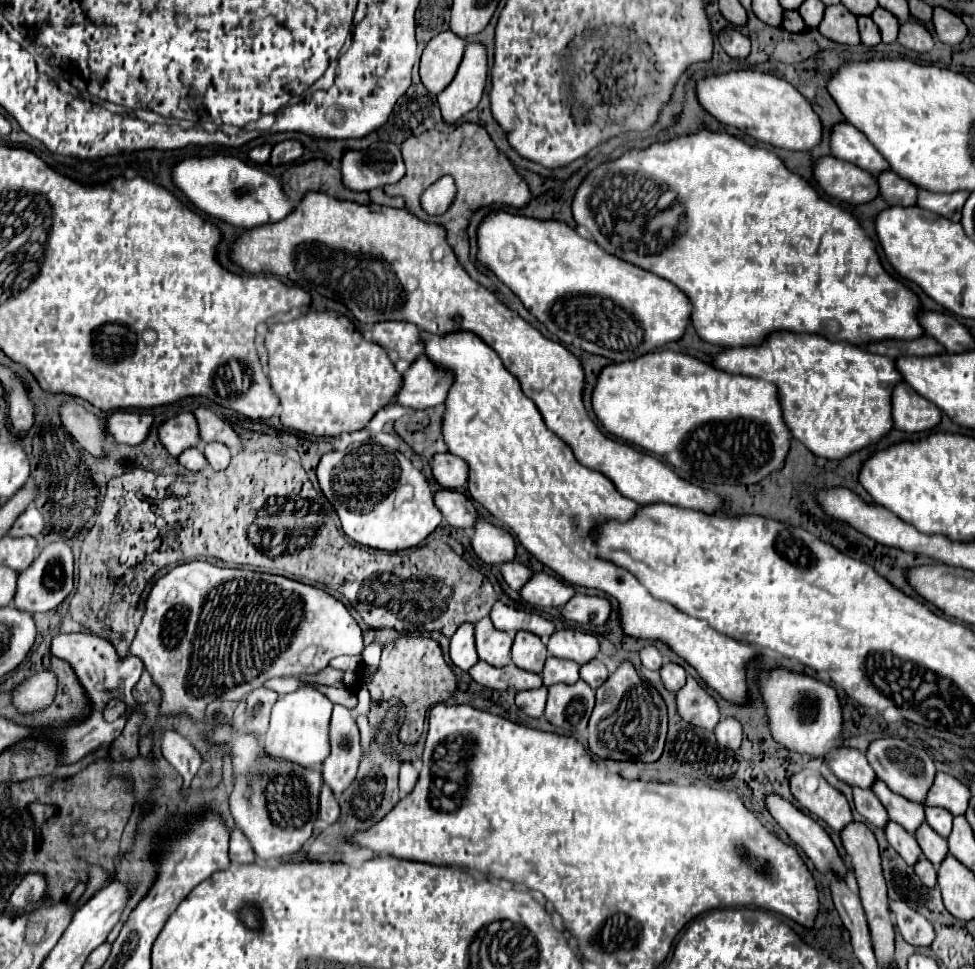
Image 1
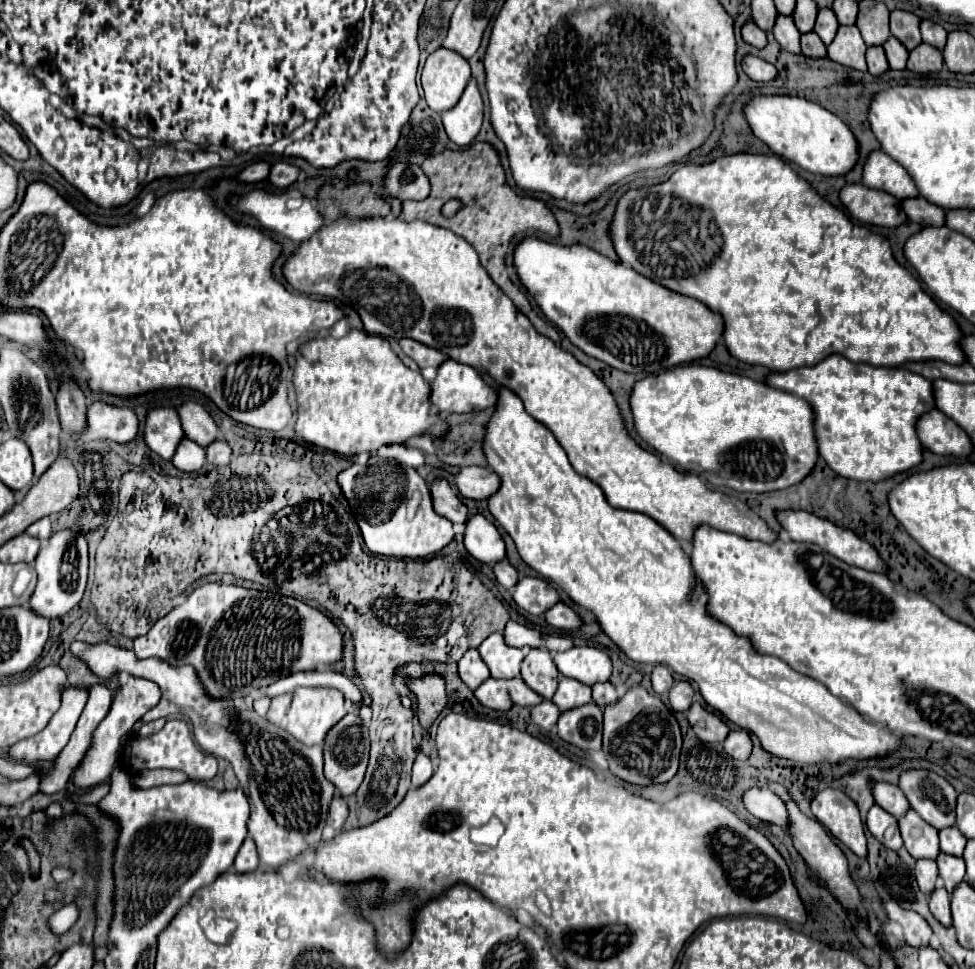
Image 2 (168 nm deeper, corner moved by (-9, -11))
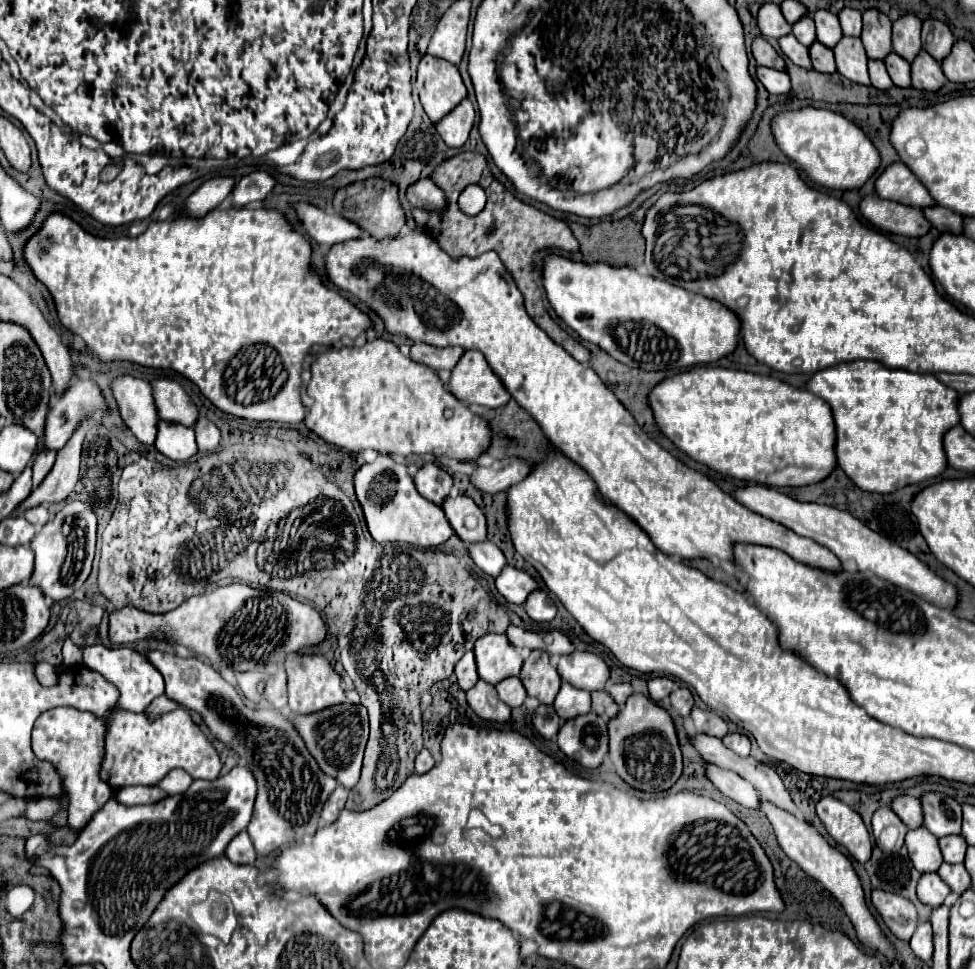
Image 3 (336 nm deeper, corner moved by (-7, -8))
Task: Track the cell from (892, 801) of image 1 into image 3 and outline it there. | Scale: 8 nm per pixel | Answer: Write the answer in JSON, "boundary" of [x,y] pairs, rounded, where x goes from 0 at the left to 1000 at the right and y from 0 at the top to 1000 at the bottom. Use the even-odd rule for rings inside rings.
{"boundary":[[[942,853],[931,858],[929,862],[929,874],[933,880],[935,893],[944,901],[960,901],[966,893],[966,882],[962,876],[962,866],[952,860],[950,853]]]}

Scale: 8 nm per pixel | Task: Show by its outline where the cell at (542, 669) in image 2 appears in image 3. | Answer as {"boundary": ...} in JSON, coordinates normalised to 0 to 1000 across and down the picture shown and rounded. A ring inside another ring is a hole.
{"boundary":[[[546,672],[533,692],[533,703],[544,719],[550,719],[558,728],[566,728],[574,711],[574,697],[564,684],[564,676],[558,672]]]}

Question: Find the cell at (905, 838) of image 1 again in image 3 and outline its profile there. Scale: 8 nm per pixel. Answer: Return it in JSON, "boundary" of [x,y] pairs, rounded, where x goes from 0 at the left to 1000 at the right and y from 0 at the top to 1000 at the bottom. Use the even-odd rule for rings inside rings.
{"boundary":[[[948,901],[942,909],[942,926],[952,936],[964,936],[976,920],[960,901]]]}

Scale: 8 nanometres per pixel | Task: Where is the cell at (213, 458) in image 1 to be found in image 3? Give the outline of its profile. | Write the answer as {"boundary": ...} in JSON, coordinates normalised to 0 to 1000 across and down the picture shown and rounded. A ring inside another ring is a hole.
{"boundary":[[[203,430],[203,437],[199,439],[199,447],[201,447],[201,457],[205,467],[217,465],[226,457],[226,443],[211,430]]]}

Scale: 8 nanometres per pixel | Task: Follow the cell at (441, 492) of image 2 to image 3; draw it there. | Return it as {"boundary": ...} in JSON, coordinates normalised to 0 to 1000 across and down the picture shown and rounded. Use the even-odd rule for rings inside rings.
{"boundary":[[[437,478],[427,486],[425,501],[429,501],[429,509],[433,513],[437,513],[439,517],[445,517],[447,521],[453,521],[453,517],[462,511],[464,492],[451,482]]]}

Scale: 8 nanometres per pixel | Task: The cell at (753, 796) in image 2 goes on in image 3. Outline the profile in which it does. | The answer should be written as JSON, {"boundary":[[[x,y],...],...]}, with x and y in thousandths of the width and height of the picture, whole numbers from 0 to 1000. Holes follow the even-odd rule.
{"boundary":[[[724,787],[724,802],[749,825],[753,825],[755,829],[769,833],[769,835],[777,835],[779,833],[779,818],[775,818],[775,814],[763,806],[759,800],[747,796],[747,794],[738,794],[730,787]]]}

